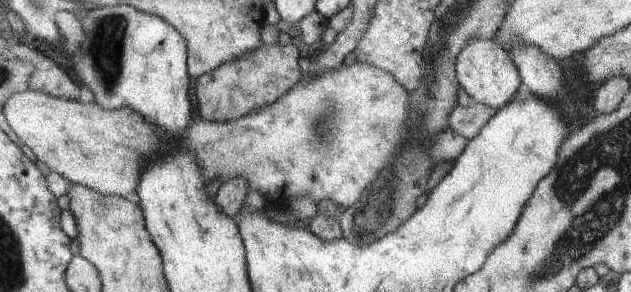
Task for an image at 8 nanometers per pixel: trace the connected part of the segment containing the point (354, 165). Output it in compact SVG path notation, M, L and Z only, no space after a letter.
M361 61L351 67L345 67L343 63L337 69L321 71L313 77L304 75L287 95L251 115L225 123L202 118L197 123L193 121L189 127L191 131L185 131L183 143L195 155L207 185L219 177L221 184L243 177L249 191L257 191L264 200L273 197L273 205L278 209L287 208L295 197L311 197L315 203L326 199L349 209L360 200L363 191L375 183L375 179L385 171L389 159L397 153L403 139L409 97L411 92L391 73Z

